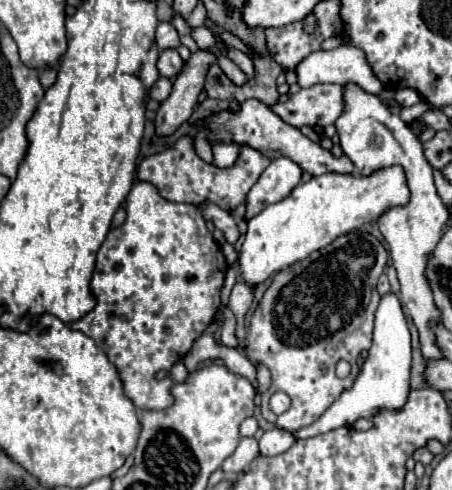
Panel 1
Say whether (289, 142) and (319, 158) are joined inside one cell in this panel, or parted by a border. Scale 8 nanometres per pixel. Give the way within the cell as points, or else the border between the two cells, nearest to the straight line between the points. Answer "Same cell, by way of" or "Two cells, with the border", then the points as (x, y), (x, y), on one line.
Same cell, by way of (292, 146)

